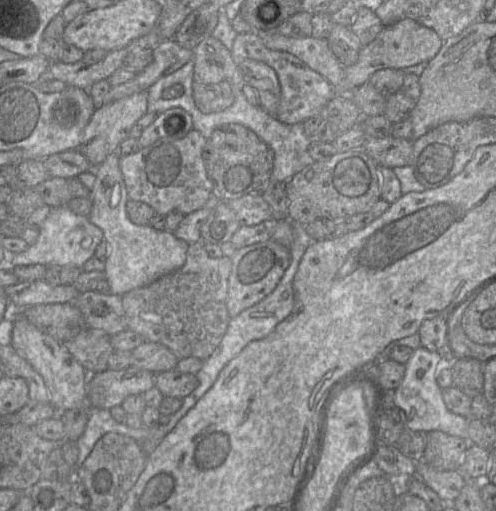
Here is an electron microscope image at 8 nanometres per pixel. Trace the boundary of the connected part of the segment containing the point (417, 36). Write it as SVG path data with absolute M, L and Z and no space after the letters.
M409 18L385 26L371 43L361 47L357 62L345 67L345 77L339 85L338 94L349 94L361 85L368 83L371 75L378 70L385 68L403 70L419 63L428 63L437 55L443 42L433 29Z

